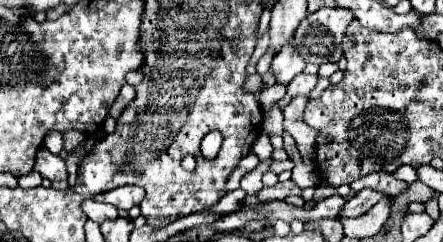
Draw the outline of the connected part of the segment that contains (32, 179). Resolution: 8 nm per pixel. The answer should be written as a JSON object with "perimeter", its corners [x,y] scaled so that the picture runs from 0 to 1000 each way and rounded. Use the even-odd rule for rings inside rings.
{"perimeter":[[[65,711],[65,719],[47,719],[47,727],[38,727],[38,744],[43,744],[43,769],[47,777],[84,777],[84,769],[93,769],[93,719],[88,711]]]}

